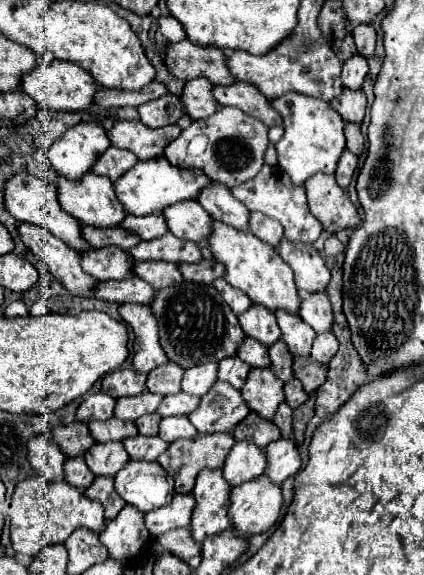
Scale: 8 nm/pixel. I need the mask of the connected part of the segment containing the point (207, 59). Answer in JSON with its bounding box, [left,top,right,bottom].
[164,40,236,84]

